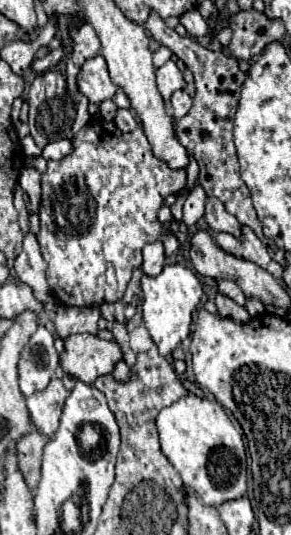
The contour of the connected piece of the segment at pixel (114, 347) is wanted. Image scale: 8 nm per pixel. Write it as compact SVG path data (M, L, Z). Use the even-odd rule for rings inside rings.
M88 334L88 336L70 336L64 346L66 346L66 350L60 356L60 364L64 366L64 372L76 376L78 380L82 380L86 384L94 384L94 380L98 376L112 374L114 366L122 360L122 350L120 350L116 340L100 340L98 336L92 336L92 334Z

